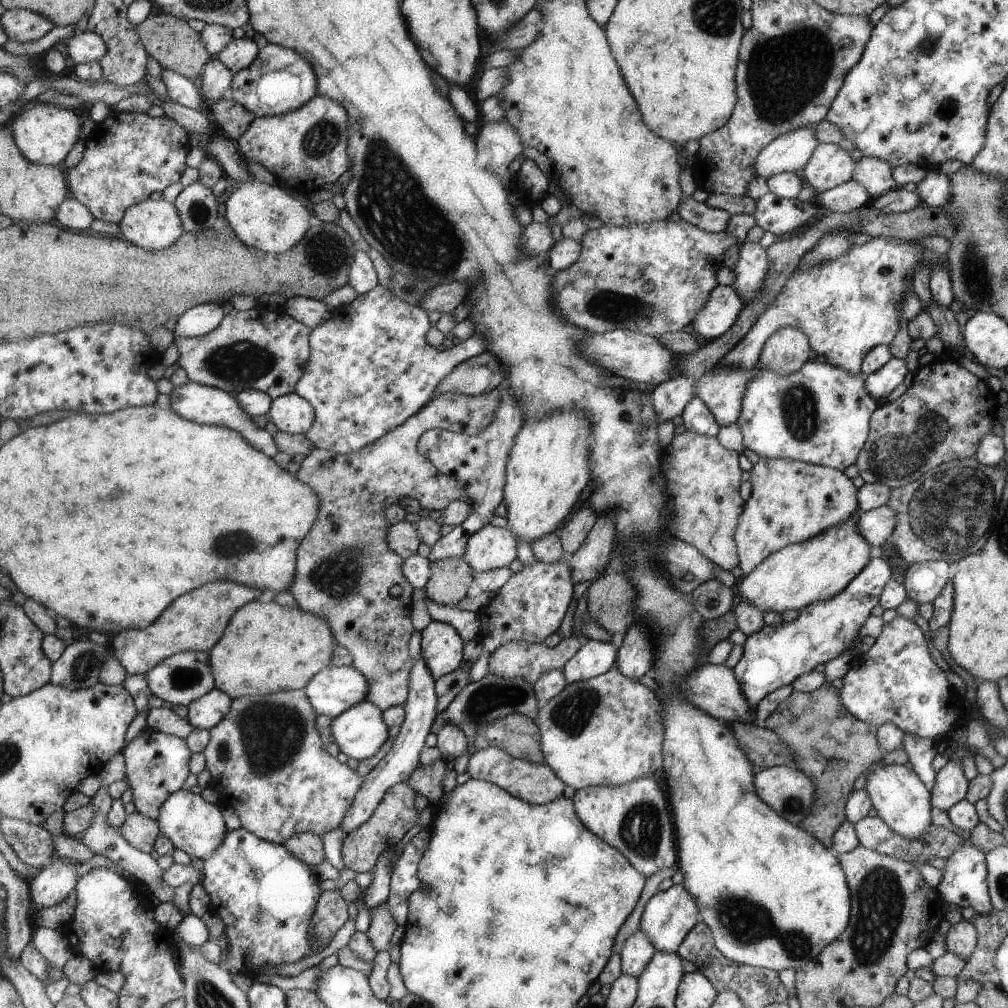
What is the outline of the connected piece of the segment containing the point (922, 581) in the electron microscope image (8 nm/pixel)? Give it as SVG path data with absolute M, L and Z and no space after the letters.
M924 561L910 564L903 576L906 598L918 604L930 603L949 580L948 563Z

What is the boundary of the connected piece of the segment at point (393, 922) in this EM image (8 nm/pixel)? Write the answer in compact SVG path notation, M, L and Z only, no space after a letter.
M388 900L375 908L369 908L364 902L364 907L371 916L371 923L368 931L369 938L377 947L378 952L389 948L389 940L397 930L397 919L393 914Z

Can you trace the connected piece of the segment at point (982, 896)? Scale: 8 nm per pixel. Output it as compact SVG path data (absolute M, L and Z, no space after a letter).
M967 843L960 847L949 859L945 860L942 876L937 890L944 896L945 902L958 907L971 907L975 912L985 915L992 910L988 895L987 864L984 853Z

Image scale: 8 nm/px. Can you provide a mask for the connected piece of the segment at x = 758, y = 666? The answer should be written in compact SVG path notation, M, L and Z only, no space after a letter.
M875 553L860 574L837 596L813 601L801 607L794 620L763 624L758 631L747 635L742 645L741 658L733 667L746 704L749 703L755 712L757 703L767 693L783 685L790 685L800 674L813 670L817 664L824 664L849 648L871 608L875 606L879 594L882 594L889 576L891 572L887 562Z

